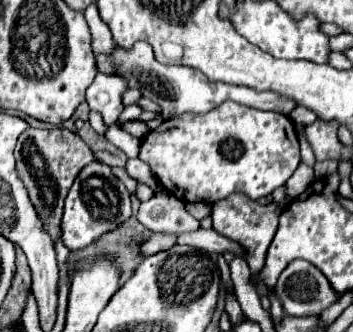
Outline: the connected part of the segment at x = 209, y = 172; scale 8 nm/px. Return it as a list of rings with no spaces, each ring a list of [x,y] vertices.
[[[226,100],[224,104],[216,106],[212,112],[200,116],[184,114],[162,122],[160,128],[144,136],[138,156],[142,162],[146,162],[152,168],[152,172],[158,176],[164,188],[172,192],[178,200],[206,202],[206,204],[214,204],[236,190],[248,194],[252,200],[264,198],[272,194],[276,188],[284,186],[300,162],[296,130],[288,116],[240,106],[232,100]]]

